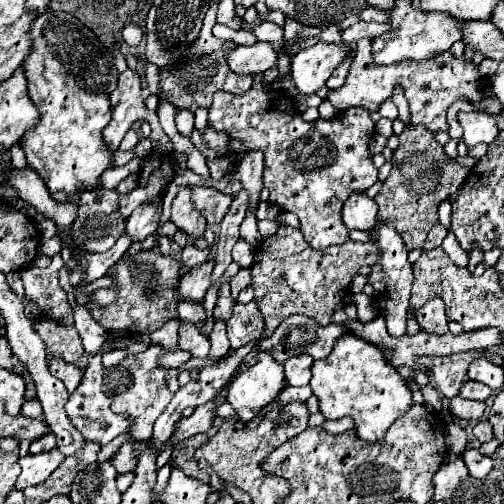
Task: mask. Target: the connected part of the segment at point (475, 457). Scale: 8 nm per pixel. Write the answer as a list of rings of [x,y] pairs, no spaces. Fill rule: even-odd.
[[[467,449],[463,453],[463,461],[469,465],[469,473],[479,479],[487,477],[491,473],[491,469],[495,467],[495,459],[481,455],[477,449]]]

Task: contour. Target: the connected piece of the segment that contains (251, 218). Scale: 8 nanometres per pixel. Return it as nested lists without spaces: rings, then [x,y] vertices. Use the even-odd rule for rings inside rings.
[[[256,211],[248,212],[240,227],[240,236],[246,240],[252,248],[258,248],[264,240],[258,231],[256,222]]]

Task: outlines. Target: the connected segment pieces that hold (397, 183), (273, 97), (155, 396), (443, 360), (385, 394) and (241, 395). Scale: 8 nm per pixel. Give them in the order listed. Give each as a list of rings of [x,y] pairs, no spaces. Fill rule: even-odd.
[[[407,125],[399,135],[399,147],[393,153],[393,169],[375,197],[375,203],[379,205],[377,219],[385,225],[393,225],[409,251],[423,249],[429,229],[439,221],[439,205],[463,185],[467,173],[469,169],[451,159],[425,125]]]
[[[257,73],[247,93],[215,93],[209,125],[227,133],[229,139],[243,141],[247,151],[263,151],[265,187],[271,191],[271,203],[299,217],[301,233],[313,249],[327,249],[349,239],[349,229],[341,221],[341,205],[351,193],[365,193],[377,181],[377,169],[369,153],[375,122],[367,109],[353,107],[329,121],[305,121],[295,99],[271,83],[265,85],[263,73]]]
[[[155,345],[143,353],[129,355],[117,367],[107,369],[105,377],[103,377],[105,395],[113,401],[111,409],[113,409],[113,413],[121,413],[121,415],[131,417],[131,423],[133,423],[131,425],[131,437],[135,441],[149,441],[149,437],[153,433],[155,419],[165,411],[165,407],[169,405],[169,401],[173,397],[171,391],[167,389],[167,383],[165,383],[167,369],[157,367],[157,357],[163,351],[167,351],[167,349]]]
[[[469,351],[469,353],[447,355],[447,357],[419,357],[415,359],[415,363],[419,367],[431,369],[439,393],[443,393],[443,397],[447,399],[453,399],[459,393],[459,389],[469,381],[467,369],[471,361],[479,357],[481,351]]]
[[[353,333],[341,335],[329,357],[313,361],[311,389],[319,399],[319,411],[327,419],[341,419],[345,415],[353,417],[359,439],[369,443],[381,441],[393,421],[405,415],[413,405],[411,391],[397,369],[385,363],[383,353],[375,345]]]
[[[261,353],[253,367],[247,367],[229,383],[227,401],[233,405],[241,421],[251,421],[259,409],[273,403],[285,389],[285,371],[271,353]]]

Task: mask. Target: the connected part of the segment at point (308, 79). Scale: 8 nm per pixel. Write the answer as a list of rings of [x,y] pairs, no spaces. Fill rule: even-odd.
[[[323,41],[299,51],[291,57],[291,77],[295,87],[303,95],[313,95],[349,57],[353,57],[353,49]]]

